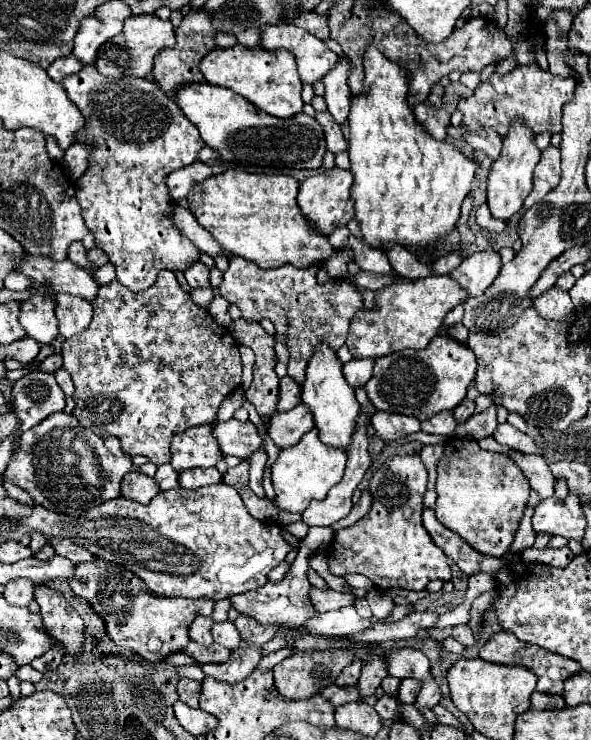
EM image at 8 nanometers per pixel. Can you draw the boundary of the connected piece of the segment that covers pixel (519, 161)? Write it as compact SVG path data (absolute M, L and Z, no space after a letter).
M516 122L516 126L512 126L508 136L504 138L502 154L492 164L492 170L488 176L488 208L492 218L508 222L514 214L520 212L526 196L532 190L532 172L538 160L540 160L540 150L534 144L534 134L530 130L524 130L522 124Z

